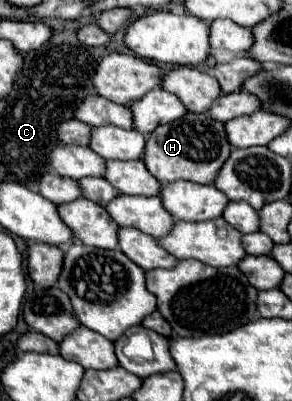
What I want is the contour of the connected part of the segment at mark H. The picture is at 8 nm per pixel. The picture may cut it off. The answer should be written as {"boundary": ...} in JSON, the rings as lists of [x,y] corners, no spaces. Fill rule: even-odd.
{"boundary":[[[187,112],[181,120],[169,122],[165,126],[159,126],[145,146],[143,162],[149,168],[149,172],[163,184],[175,182],[175,180],[191,180],[199,184],[213,184],[217,178],[217,172],[221,170],[221,164],[229,158],[233,146],[229,140],[225,140],[225,124],[213,120],[207,114],[195,114]]]}

